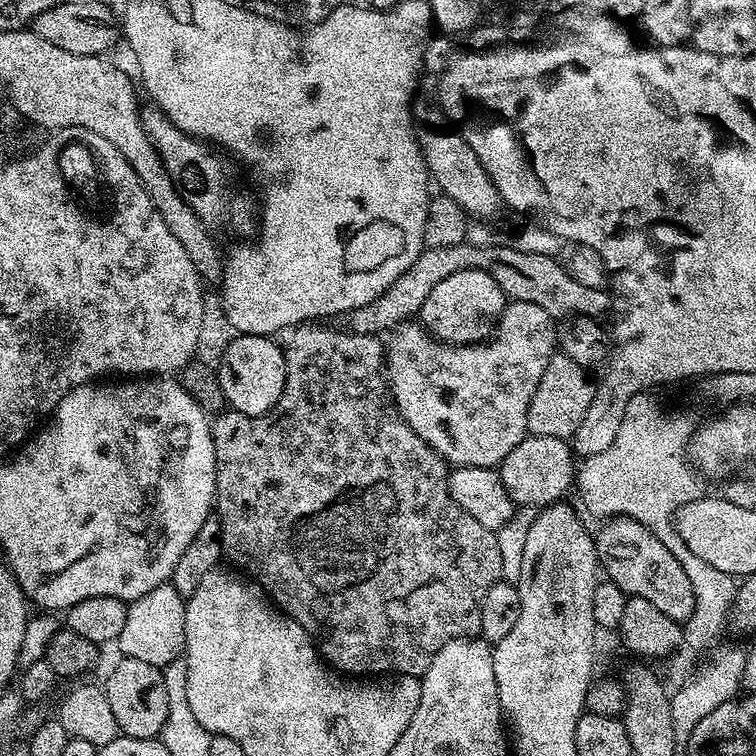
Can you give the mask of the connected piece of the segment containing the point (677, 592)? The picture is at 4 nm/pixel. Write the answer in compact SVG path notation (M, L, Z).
M614 516L611 519L605 519L599 526L601 526L600 533L597 531L594 539L596 541L596 559L603 575L605 572L608 575L605 577L611 583L619 586L628 597L646 598L646 602L651 602L655 608L662 610L662 614L666 614L666 618L677 622L690 618L690 614L694 611L693 587L690 586L690 581L686 578L681 563L670 554L670 550L646 526L630 517Z

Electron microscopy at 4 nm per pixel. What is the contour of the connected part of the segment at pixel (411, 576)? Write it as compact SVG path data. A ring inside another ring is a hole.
M309 322L299 325L291 329L288 344L283 345L284 361L286 362L286 382L282 394L278 398L275 408L271 408L265 416L247 416L241 412L233 412L224 410L217 420L211 421L212 425L212 441L214 442L214 458L216 459L216 494L214 512L220 522L220 547L223 555L229 565L235 566L237 569L243 570L249 577L259 584L271 597L272 603L287 616L293 616L299 624L307 630L308 635L312 637L315 645L320 650L320 655L335 671L341 674L351 674L356 678L372 678L377 674L399 674L401 676L418 676L423 677L424 671L430 666L430 662L434 658L434 654L438 654L438 650L442 650L442 646L446 646L446 642L451 640L462 640L472 638L479 633L482 626L482 598L486 598L486 590L490 590L490 586L494 586L502 578L502 553L498 550L498 542L496 541L496 533L493 529L482 526L482 522L478 522L478 518L474 518L470 514L466 514L466 510L462 510L462 506L458 506L458 502L454 502L454 498L450 498L450 490L448 489L448 473L450 465L448 461L442 459L436 451L430 446L426 446L426 442L422 442L422 438L418 438L418 434L414 434L414 430L410 430L410 426L400 416L400 412L396 408L396 404L392 401L388 391L388 382L386 379L386 348L381 341L374 336L366 334L358 334L350 332L343 327L340 328L323 328L325 325L320 322Z

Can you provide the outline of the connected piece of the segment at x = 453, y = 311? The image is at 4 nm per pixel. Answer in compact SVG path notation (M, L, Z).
M458 270L434 286L434 291L422 302L418 320L437 340L446 344L478 344L492 335L500 315L504 313L504 292L482 270Z

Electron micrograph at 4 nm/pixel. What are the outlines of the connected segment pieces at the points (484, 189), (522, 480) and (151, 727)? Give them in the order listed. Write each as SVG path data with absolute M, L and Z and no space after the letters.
M432 128L429 132L421 131L418 139L420 141L420 153L424 155L424 161L428 167L428 175L431 183L436 184L443 195L454 198L454 202L458 202L458 206L462 206L462 210L468 213L469 217L476 218L481 216L482 219L488 220L491 216L496 216L502 209L502 201L498 190L494 186L494 182L490 178L490 174L486 174L486 170L482 166L482 162L478 162L478 154L474 154L474 150L469 146L459 131L443 132L440 128Z
M525 436L522 443L514 446L510 454L506 454L504 461L499 464L498 471L502 486L506 486L506 494L510 494L513 505L524 510L539 510L565 499L564 496L573 491L574 481L578 469L578 460L572 451L572 445L562 438L546 438L545 436Z
M129 656L117 661L108 681L103 681L102 684L106 699L110 702L110 710L114 713L114 722L118 722L120 732L130 738L157 739L164 728L167 710L170 708L163 671L150 666L150 662L138 662L138 658Z

